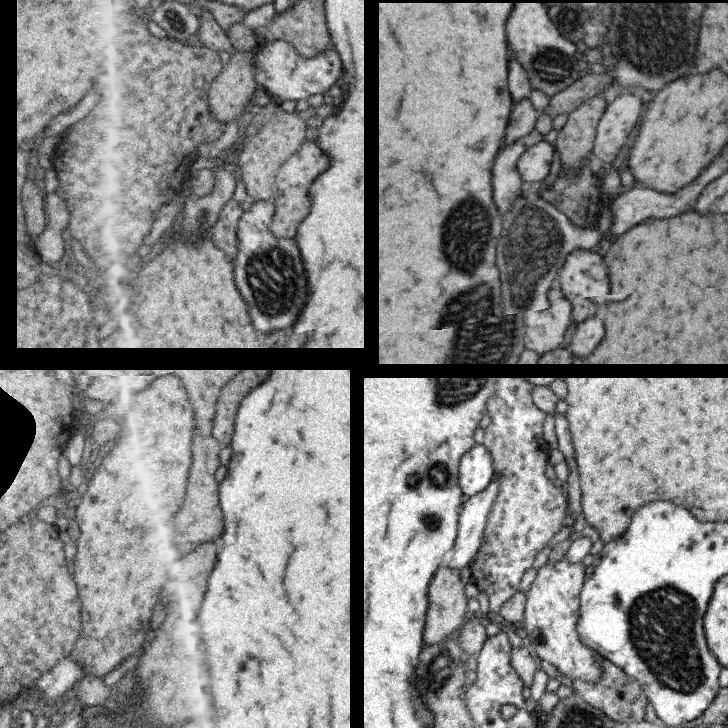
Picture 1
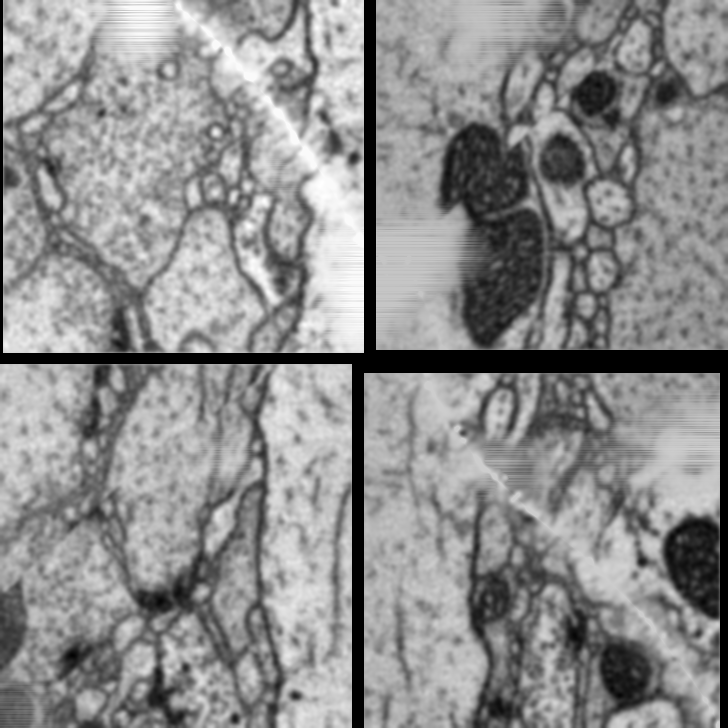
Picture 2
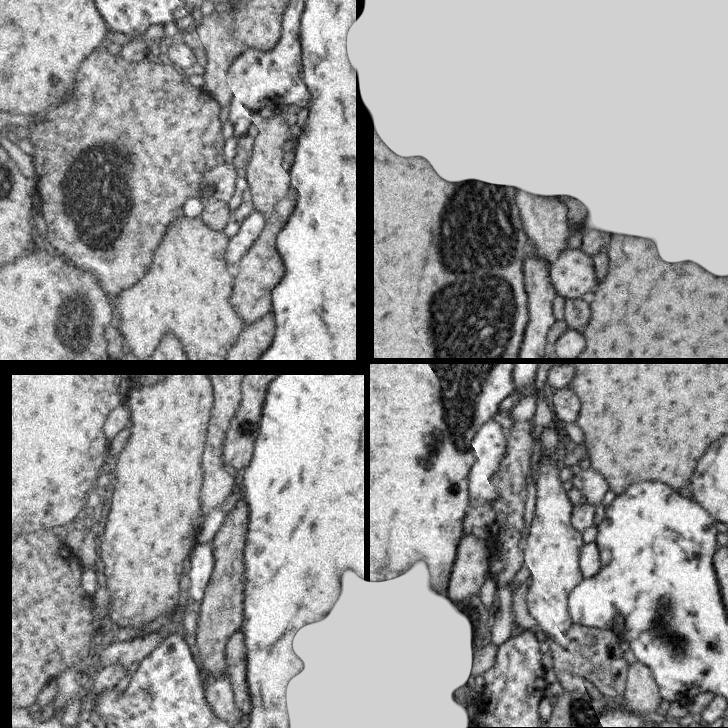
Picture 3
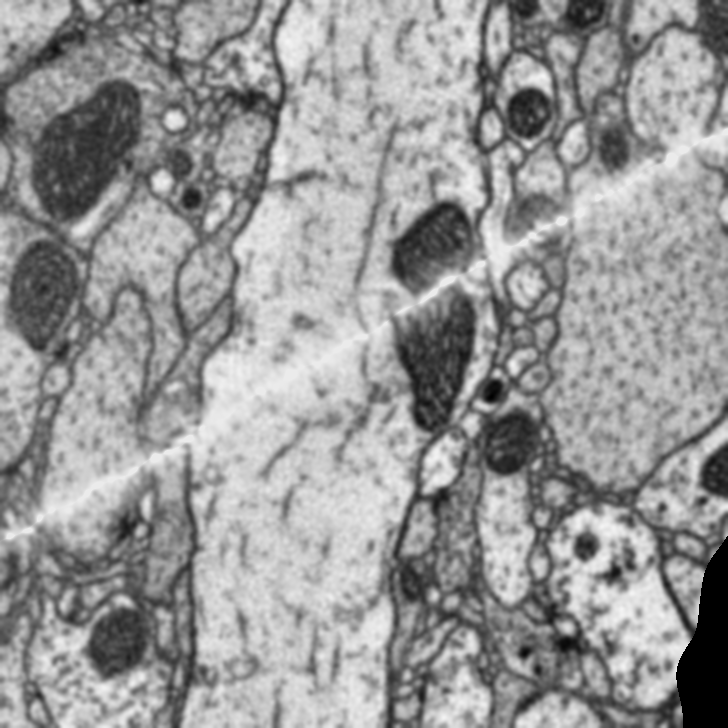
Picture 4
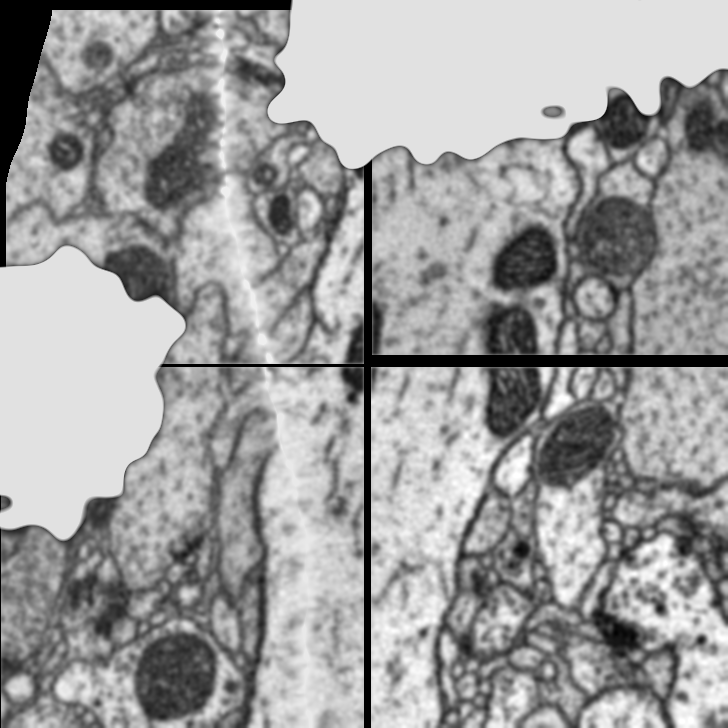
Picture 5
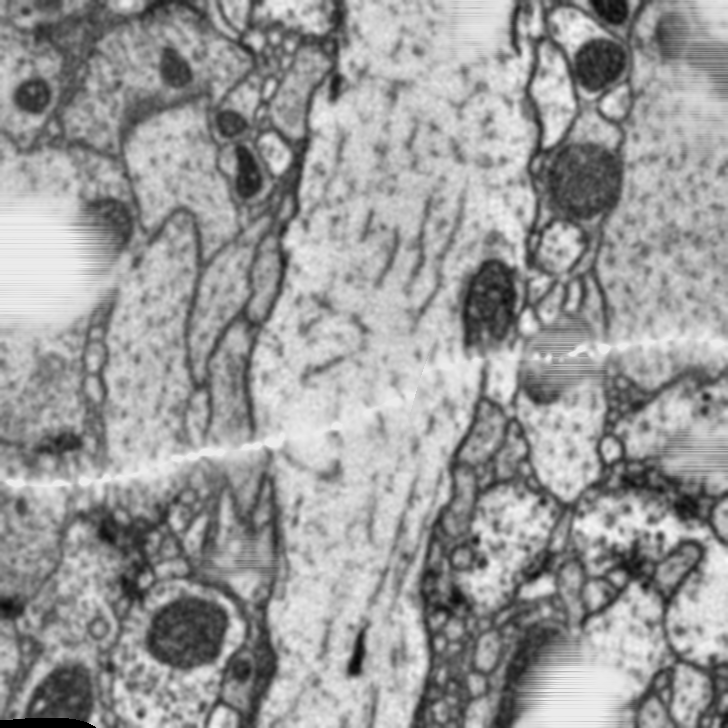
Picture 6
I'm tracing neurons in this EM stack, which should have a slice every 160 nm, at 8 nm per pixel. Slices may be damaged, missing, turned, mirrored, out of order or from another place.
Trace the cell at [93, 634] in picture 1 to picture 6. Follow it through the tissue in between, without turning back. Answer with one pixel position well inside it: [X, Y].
[149, 381]

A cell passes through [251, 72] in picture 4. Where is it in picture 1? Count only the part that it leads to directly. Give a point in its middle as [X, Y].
[283, 73]

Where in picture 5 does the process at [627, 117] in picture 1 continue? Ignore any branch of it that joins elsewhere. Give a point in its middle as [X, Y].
[653, 160]

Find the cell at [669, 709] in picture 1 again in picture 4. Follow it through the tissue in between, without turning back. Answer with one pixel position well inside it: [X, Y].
[606, 573]

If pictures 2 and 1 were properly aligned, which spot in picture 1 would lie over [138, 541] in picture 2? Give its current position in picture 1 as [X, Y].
[96, 575]

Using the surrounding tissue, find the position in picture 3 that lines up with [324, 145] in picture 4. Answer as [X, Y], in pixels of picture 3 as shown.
[350, 141]

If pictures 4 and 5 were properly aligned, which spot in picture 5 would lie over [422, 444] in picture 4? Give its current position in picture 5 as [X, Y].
[485, 460]

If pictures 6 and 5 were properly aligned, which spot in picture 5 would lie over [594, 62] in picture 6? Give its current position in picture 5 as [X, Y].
[634, 125]

